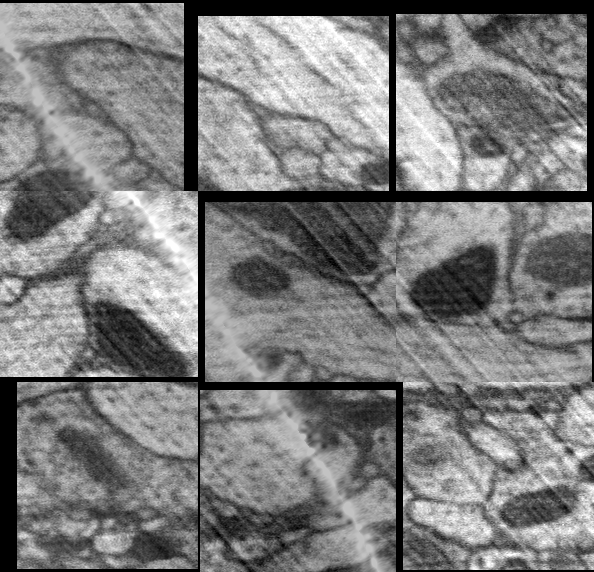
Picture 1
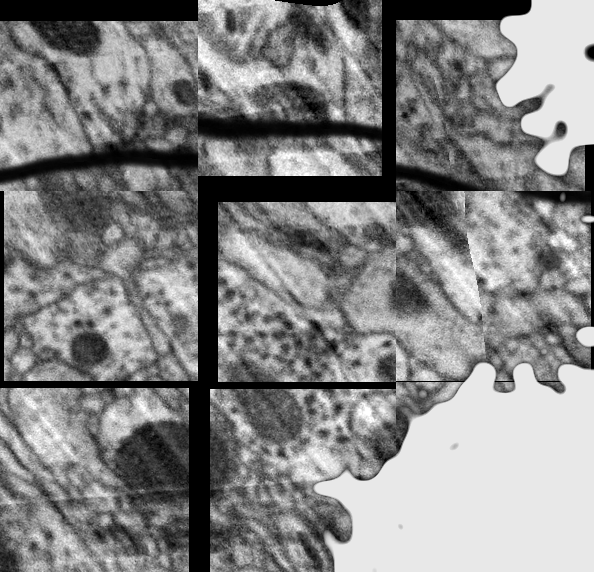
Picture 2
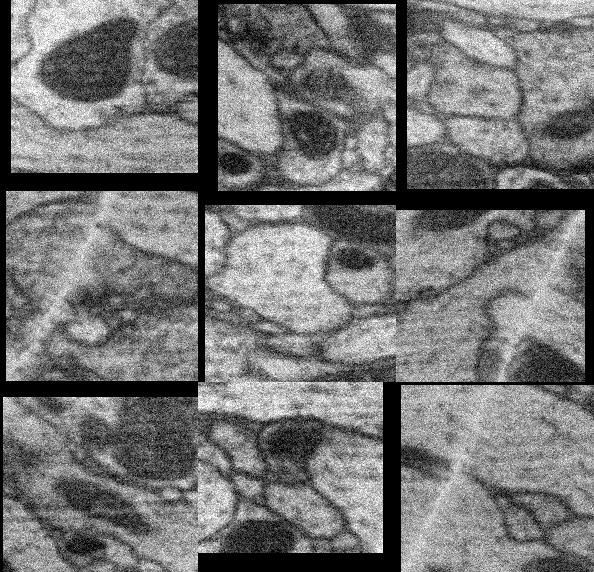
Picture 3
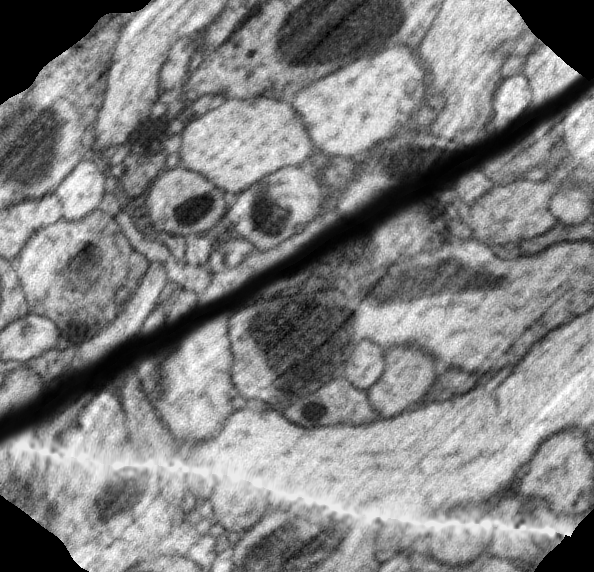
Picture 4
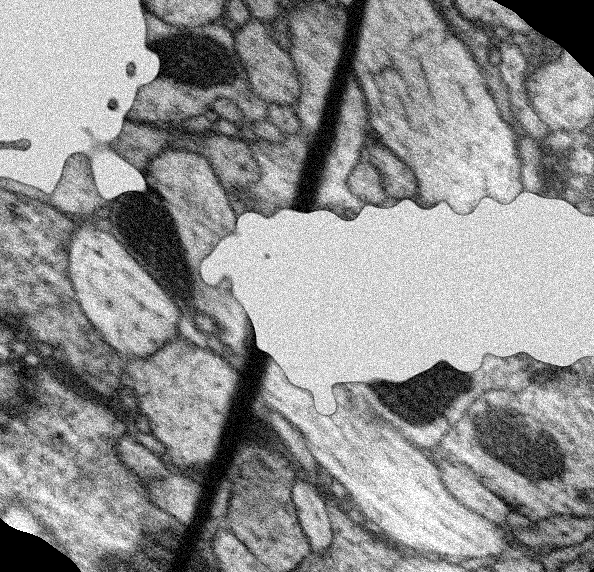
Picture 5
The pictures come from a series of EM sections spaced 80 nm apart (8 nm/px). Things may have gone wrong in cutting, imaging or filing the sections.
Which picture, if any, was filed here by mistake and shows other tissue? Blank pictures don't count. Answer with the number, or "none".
2

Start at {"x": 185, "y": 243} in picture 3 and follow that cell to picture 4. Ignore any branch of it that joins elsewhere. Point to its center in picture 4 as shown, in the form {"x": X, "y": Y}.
{"x": 370, "y": 97}

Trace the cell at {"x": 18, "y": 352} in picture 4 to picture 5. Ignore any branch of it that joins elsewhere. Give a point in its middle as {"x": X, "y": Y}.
{"x": 311, "y": 507}

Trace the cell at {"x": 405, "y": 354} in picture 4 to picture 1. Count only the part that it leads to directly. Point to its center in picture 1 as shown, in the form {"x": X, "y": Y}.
{"x": 287, "y": 132}

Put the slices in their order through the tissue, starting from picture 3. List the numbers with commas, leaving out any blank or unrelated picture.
3, 5, 1, 4

